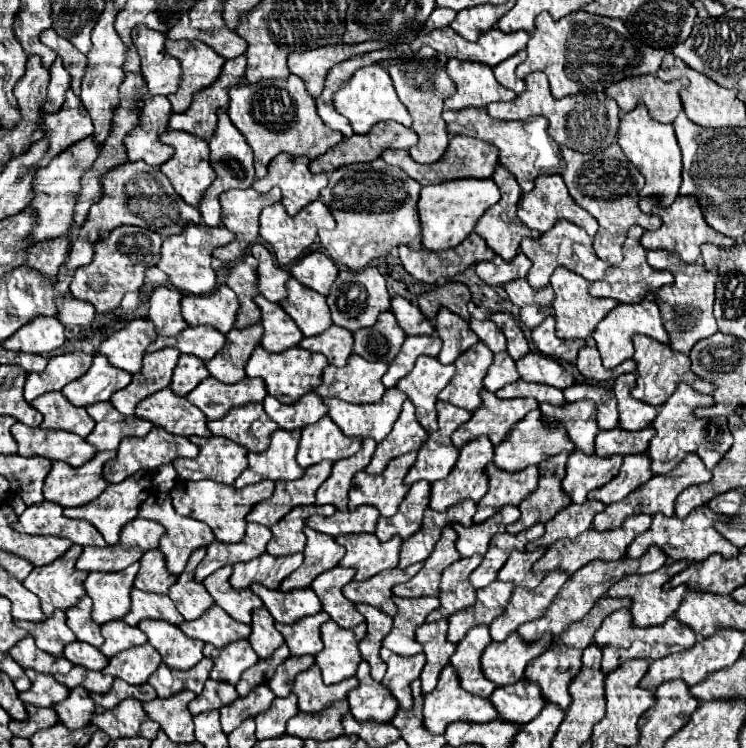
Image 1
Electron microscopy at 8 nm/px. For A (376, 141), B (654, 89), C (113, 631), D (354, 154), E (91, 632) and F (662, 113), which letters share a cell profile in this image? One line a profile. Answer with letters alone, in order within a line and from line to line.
A D
B F
C
E

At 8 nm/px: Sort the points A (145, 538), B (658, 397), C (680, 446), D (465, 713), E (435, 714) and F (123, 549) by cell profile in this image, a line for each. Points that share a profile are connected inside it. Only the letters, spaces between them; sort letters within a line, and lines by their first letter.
A F
B
C
D E

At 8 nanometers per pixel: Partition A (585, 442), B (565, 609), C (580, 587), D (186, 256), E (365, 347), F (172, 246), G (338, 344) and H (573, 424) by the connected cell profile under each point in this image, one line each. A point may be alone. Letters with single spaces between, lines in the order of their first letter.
A H
B C
D F
E
G

